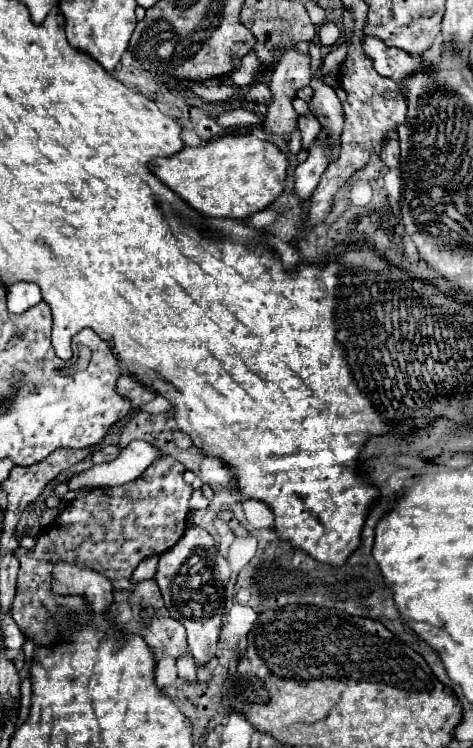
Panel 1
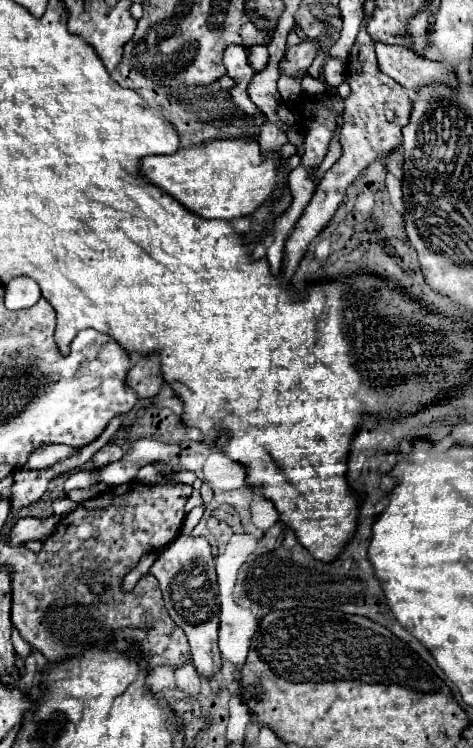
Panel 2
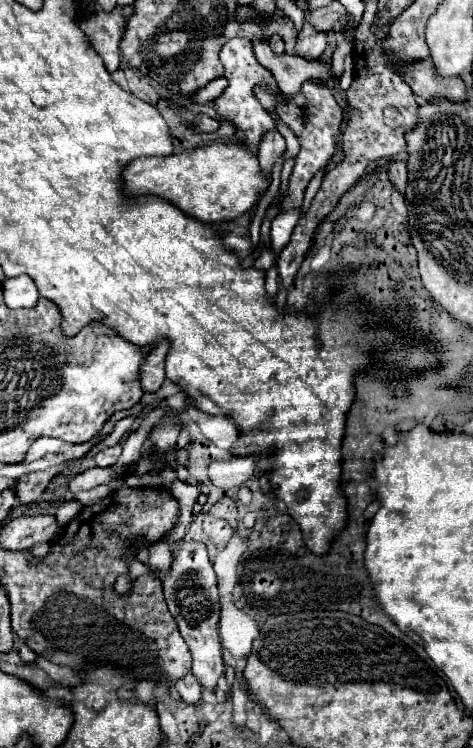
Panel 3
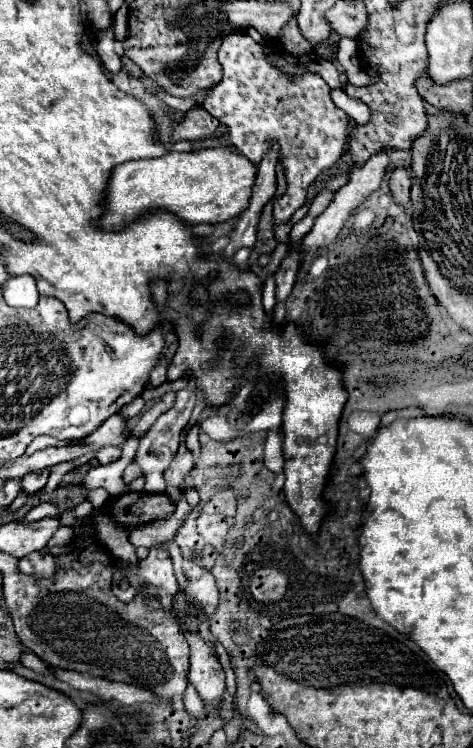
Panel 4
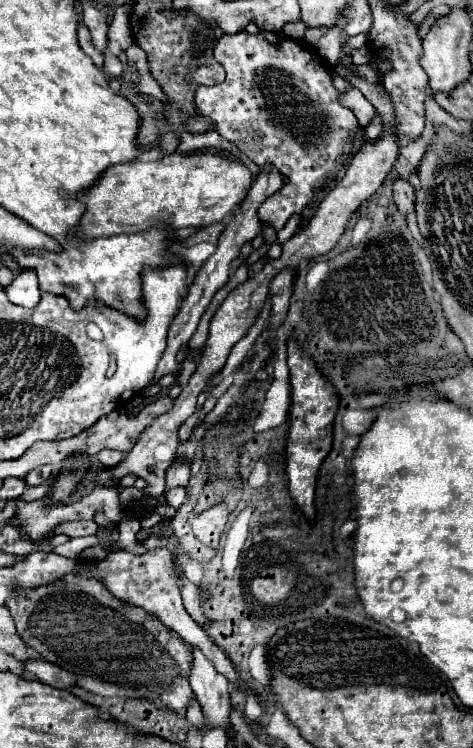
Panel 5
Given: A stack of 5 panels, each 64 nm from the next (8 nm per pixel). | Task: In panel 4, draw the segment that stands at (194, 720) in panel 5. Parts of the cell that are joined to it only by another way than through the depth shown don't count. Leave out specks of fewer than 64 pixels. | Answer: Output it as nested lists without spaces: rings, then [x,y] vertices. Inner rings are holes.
[[[188,684],[188,688],[186,688],[184,706],[186,706],[186,712],[188,712],[192,718],[200,718],[200,716],[204,716],[204,712],[206,712],[200,696],[196,696],[196,690],[192,690],[190,684]]]

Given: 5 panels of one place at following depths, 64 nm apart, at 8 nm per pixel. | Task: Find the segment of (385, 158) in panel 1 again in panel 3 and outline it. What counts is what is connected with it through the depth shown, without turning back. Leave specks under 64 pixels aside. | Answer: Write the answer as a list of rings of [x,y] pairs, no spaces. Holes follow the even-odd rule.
[[[392,162],[390,168],[388,168],[388,176],[390,176],[392,188],[404,196],[406,186],[408,186],[408,170],[406,170],[406,162]]]

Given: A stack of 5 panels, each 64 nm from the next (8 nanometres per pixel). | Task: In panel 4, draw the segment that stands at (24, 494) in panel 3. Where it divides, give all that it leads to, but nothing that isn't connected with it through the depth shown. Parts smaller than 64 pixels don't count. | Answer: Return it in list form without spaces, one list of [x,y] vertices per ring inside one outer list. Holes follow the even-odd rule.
[[[42,470],[42,472],[32,472],[32,474],[24,476],[22,478],[22,490],[28,492],[28,494],[38,492],[40,488],[44,488],[44,484],[48,480],[48,474],[50,474],[50,470]]]

